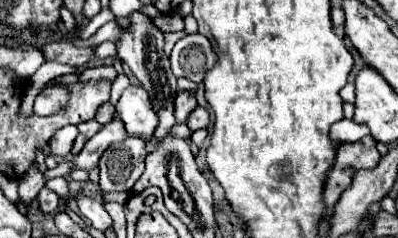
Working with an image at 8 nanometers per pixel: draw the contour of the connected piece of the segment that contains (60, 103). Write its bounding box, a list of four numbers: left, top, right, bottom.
[35,85,69,115]

